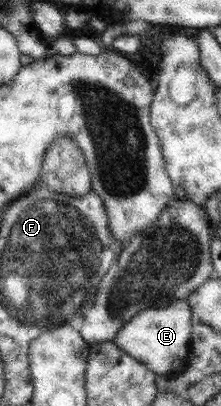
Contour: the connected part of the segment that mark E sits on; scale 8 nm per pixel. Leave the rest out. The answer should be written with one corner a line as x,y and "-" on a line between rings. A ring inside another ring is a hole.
178,299
160,308
146,308
122,326
113,340
122,351
145,364
154,374
164,377
186,370
191,348
191,334
194,316
186,299

